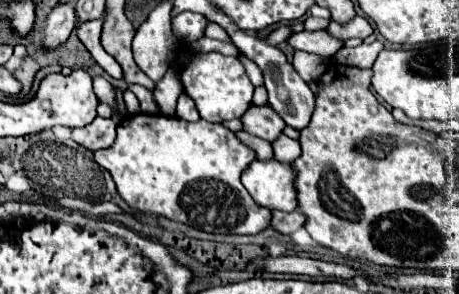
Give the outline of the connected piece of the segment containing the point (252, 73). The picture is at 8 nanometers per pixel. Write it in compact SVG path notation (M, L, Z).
M239 57L241 59L241 63L245 63L245 69L247 69L247 75L249 75L249 79L251 79L251 83L255 85L255 87L259 87L259 85L263 85L263 73L261 73L261 69L251 61L251 59L247 59L247 57Z

